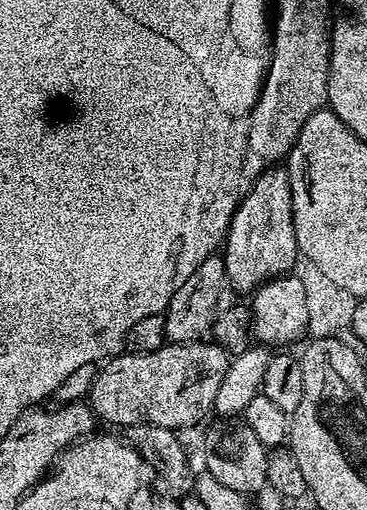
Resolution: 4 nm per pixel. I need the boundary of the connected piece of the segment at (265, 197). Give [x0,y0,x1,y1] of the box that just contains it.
[222,165,299,294]

